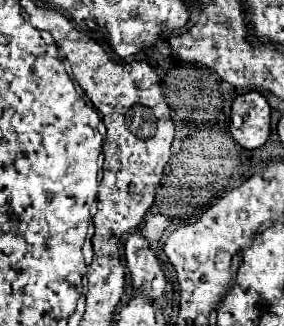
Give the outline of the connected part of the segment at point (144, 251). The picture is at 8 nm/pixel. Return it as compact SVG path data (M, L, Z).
M133 233L125 241L125 263L131 271L133 285L139 293L157 299L166 290L167 282L162 266L149 241L141 233Z

